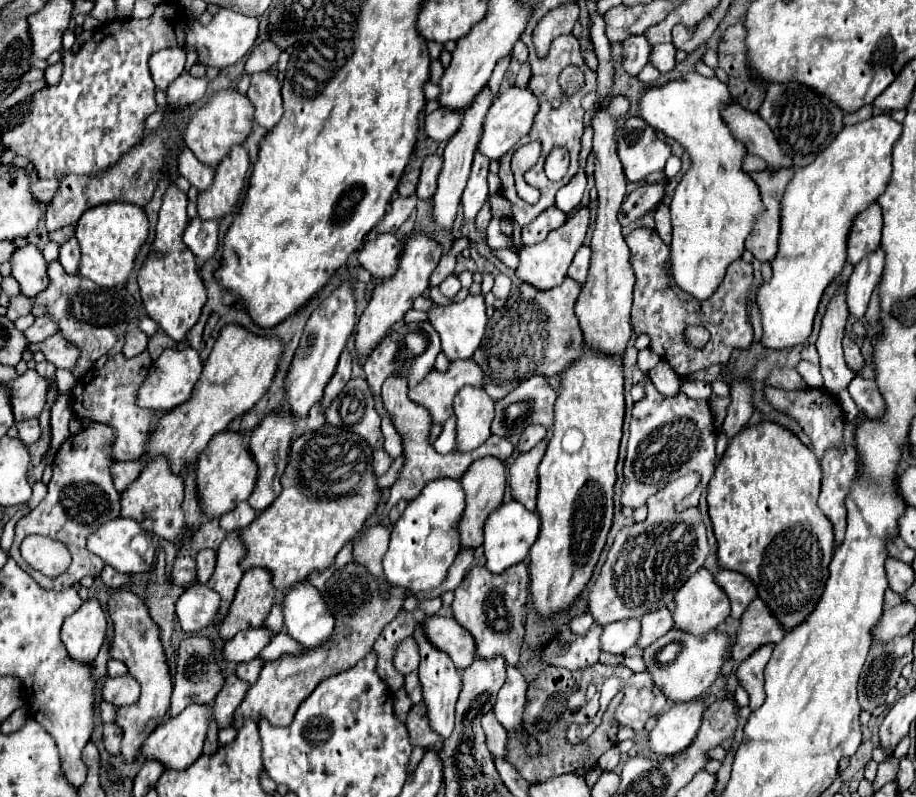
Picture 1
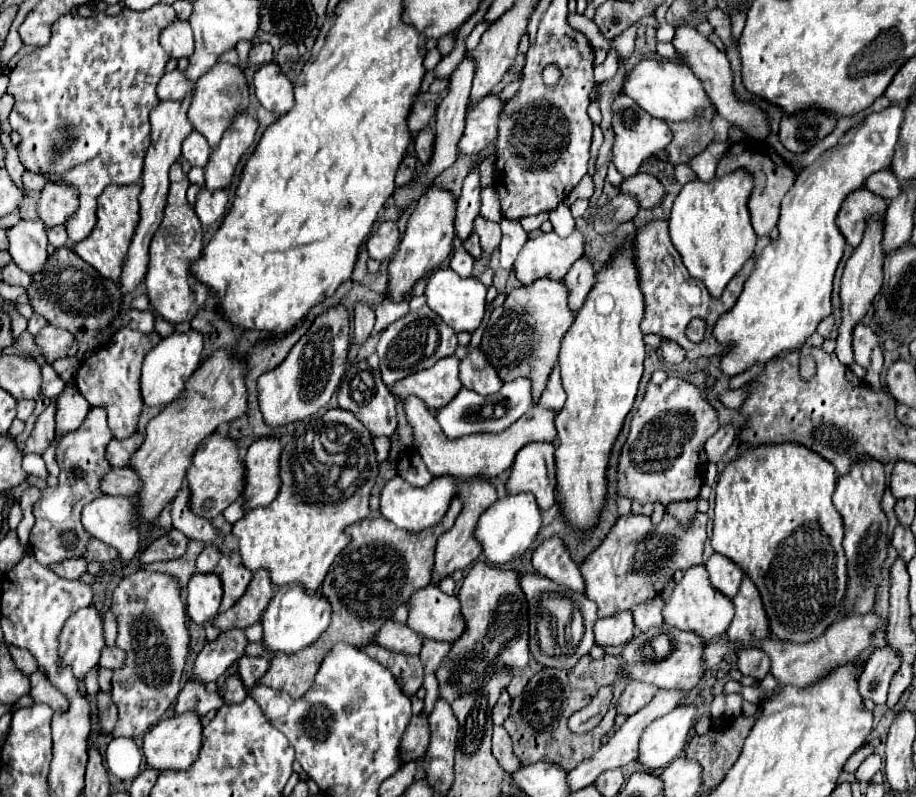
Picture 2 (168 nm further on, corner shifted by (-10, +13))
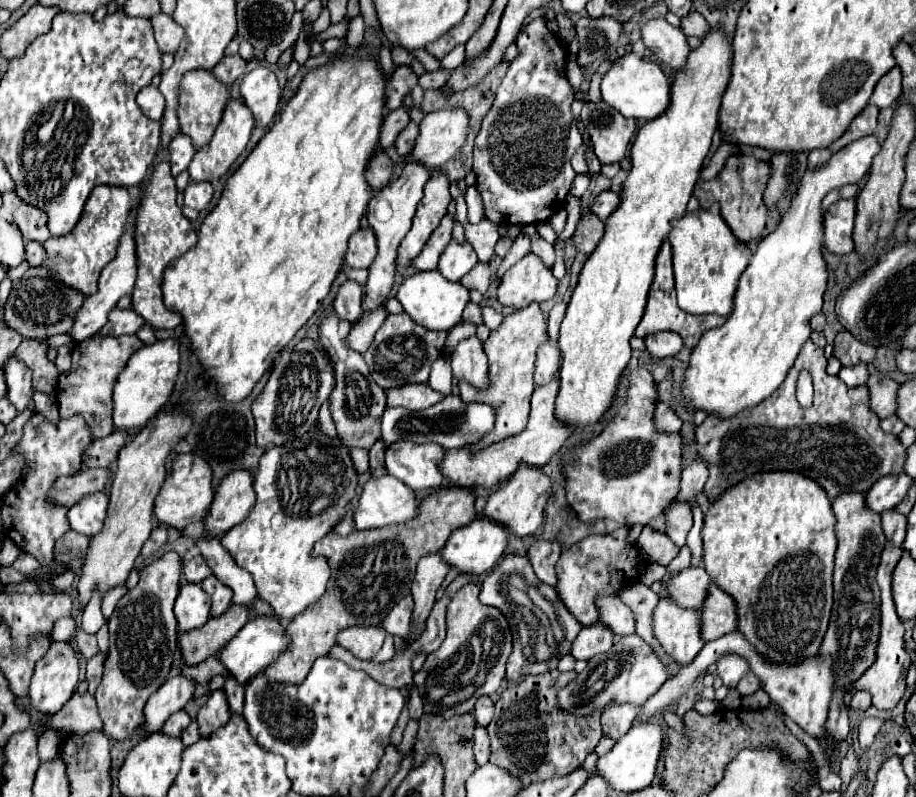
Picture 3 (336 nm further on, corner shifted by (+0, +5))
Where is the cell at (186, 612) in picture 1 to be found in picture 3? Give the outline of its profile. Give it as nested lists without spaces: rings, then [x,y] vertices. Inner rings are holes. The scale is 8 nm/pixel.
[[[185,583],[175,601],[175,617],[181,633],[201,627],[209,619],[209,597],[201,585]]]

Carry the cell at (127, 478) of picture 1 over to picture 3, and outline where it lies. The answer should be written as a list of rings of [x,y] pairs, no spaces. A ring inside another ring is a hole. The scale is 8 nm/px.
[[[113,431],[107,437],[95,439],[83,451],[83,465],[85,467],[113,467],[119,449],[129,441],[127,431]]]

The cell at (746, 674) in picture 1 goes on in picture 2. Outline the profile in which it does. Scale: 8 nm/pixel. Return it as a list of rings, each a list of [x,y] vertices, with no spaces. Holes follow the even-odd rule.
[[[741,649],[741,653],[737,653],[739,661],[737,667],[743,675],[749,675],[753,679],[763,679],[769,673],[769,655],[763,649]]]

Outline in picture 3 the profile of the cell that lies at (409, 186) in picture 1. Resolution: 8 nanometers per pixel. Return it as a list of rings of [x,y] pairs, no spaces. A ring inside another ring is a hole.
[[[379,149],[379,151],[373,153],[371,161],[367,163],[367,173],[365,173],[367,183],[369,183],[375,191],[379,191],[383,185],[389,183],[391,171],[393,171],[393,163],[391,163],[391,159],[387,157],[385,151]]]

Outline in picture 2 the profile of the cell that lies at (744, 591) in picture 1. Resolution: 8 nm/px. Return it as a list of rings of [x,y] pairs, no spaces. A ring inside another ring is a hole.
[[[717,553],[705,563],[705,567],[709,571],[709,579],[711,579],[713,587],[733,599],[737,595],[737,589],[739,589],[743,577],[745,577],[741,573],[741,567],[733,565],[733,561],[729,561]]]

